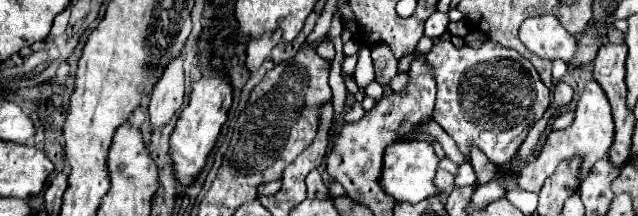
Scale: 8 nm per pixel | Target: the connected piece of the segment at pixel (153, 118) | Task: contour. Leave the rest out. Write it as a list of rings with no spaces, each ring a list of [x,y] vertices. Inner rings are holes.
[[[180,57],[166,67],[160,83],[156,83],[150,95],[148,113],[150,113],[150,123],[154,131],[162,129],[174,117],[174,113],[182,105],[182,99],[184,99],[184,69],[182,69],[182,57]]]

